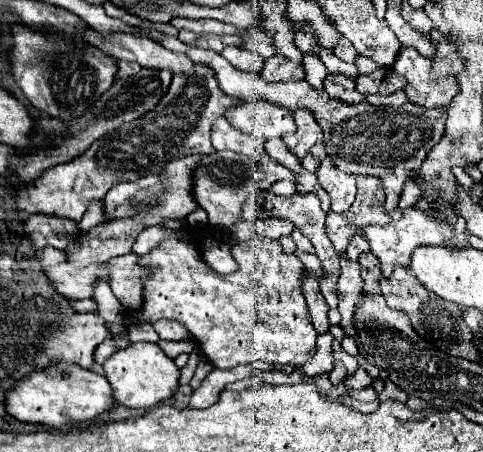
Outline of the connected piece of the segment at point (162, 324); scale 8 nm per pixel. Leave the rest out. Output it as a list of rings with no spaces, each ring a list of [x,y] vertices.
[[[162,319],[160,322],[154,322],[154,330],[156,334],[162,338],[162,340],[174,340],[174,342],[180,342],[180,340],[186,340],[190,338],[190,334],[182,328],[182,324],[176,324],[169,319]]]

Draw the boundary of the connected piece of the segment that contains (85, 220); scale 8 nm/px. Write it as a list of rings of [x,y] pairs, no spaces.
[[[96,200],[92,206],[88,206],[88,212],[82,216],[82,220],[78,224],[82,230],[88,230],[102,222],[104,222],[104,204],[102,204],[102,200]]]

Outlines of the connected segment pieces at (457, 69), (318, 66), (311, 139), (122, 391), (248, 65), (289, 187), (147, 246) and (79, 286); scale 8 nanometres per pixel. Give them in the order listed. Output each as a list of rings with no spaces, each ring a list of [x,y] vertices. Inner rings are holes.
[[[432,29],[430,31],[430,40],[436,48],[436,54],[432,60],[432,78],[440,80],[444,76],[458,76],[464,70],[464,64],[456,58],[456,48],[450,42],[450,38],[446,38],[439,30]]]
[[[304,54],[304,72],[306,72],[306,80],[316,88],[316,90],[322,90],[322,80],[326,78],[328,70],[326,66],[320,62],[320,58],[312,56],[312,54]]]
[[[296,110],[294,120],[296,120],[296,132],[292,136],[286,136],[284,142],[290,148],[290,152],[294,152],[298,158],[304,158],[308,150],[322,140],[322,132],[318,128],[316,118],[308,110]]]
[[[130,344],[124,350],[116,350],[106,362],[104,362],[104,376],[108,378],[112,386],[112,396],[118,404],[128,408],[152,408],[168,398],[174,396],[178,388],[178,374],[174,360],[170,360],[156,344]]]
[[[228,46],[228,48],[222,52],[222,56],[224,56],[234,68],[244,70],[244,72],[260,74],[260,68],[264,66],[264,60],[262,60],[258,54],[246,50],[244,46]]]
[[[280,180],[274,184],[274,192],[280,196],[292,196],[298,192],[298,188],[296,188],[294,180]]]
[[[164,226],[144,228],[144,232],[140,232],[140,236],[136,236],[136,244],[132,244],[132,252],[138,254],[138,256],[148,254],[162,240],[164,232],[168,232]]]
[[[58,264],[58,266],[46,266],[44,274],[48,280],[52,280],[52,286],[60,296],[68,296],[72,300],[90,298],[94,290],[94,282],[98,278],[108,280],[108,266],[106,264],[94,264],[88,268],[74,268],[70,264]]]

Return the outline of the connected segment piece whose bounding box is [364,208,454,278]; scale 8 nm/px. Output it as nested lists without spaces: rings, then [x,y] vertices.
[[[406,208],[400,222],[392,222],[390,226],[384,226],[384,228],[368,226],[368,228],[364,228],[364,236],[368,238],[372,252],[380,258],[382,276],[390,278],[396,266],[408,268],[414,248],[418,248],[418,246],[448,246],[448,240],[452,240],[454,232],[448,222],[444,222],[444,220],[436,222],[436,218],[426,216],[424,212],[420,212],[416,208]]]

